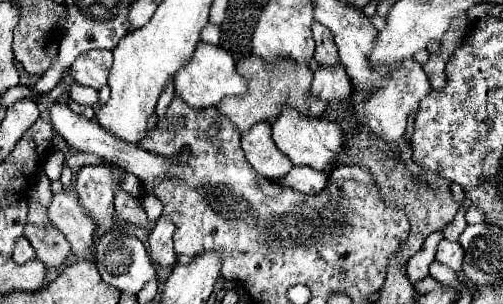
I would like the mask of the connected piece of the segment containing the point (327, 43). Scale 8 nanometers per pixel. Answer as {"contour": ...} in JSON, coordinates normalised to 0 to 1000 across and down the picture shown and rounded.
{"contour":[[[622,76],[622,122],[626,122],[626,141],[630,141],[626,201],[634,214],[666,214],[666,207],[674,207],[670,155],[666,155],[658,102],[638,76]]]}

